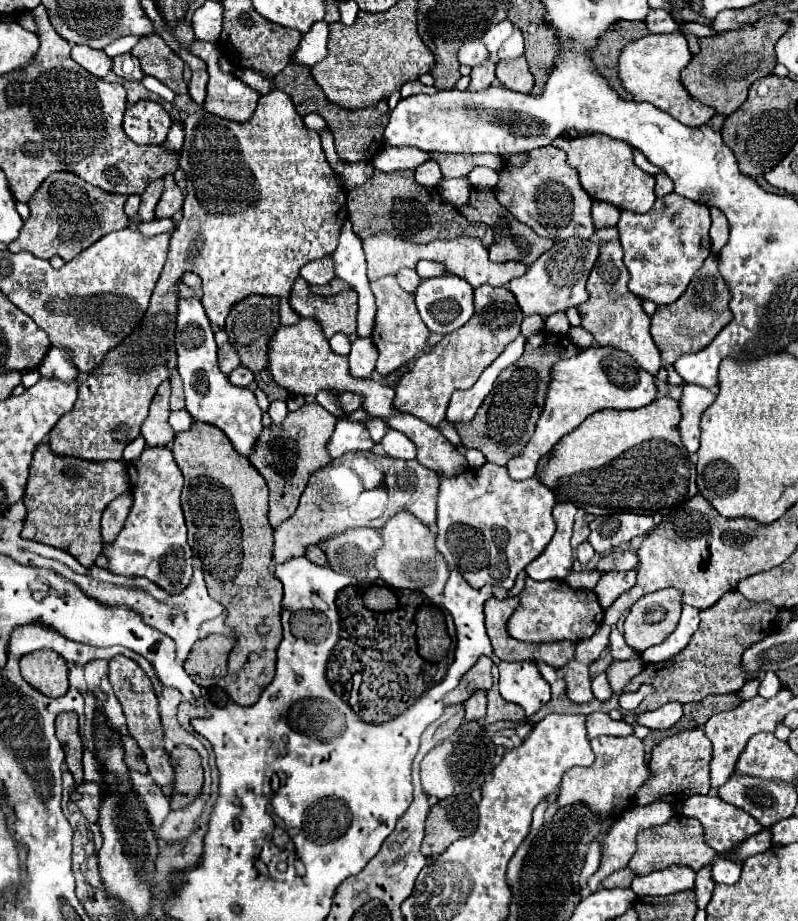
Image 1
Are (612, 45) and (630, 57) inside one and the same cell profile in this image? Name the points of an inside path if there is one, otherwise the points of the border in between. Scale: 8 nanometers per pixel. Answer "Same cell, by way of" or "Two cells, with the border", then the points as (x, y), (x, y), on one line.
Two cells, with the border (633, 101), (632, 94), (629, 94), (621, 84), (621, 79), (618, 75), (618, 57), (626, 45), (650, 33)

